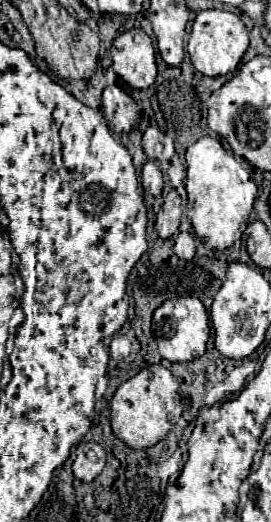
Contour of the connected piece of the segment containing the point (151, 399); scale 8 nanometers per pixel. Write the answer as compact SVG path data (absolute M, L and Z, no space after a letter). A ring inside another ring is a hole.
M147 366L137 376L129 378L117 388L111 400L111 408L111 428L119 440L123 440L129 448L155 446L171 432L175 422L181 418L183 406L179 396L179 382L165 366Z

